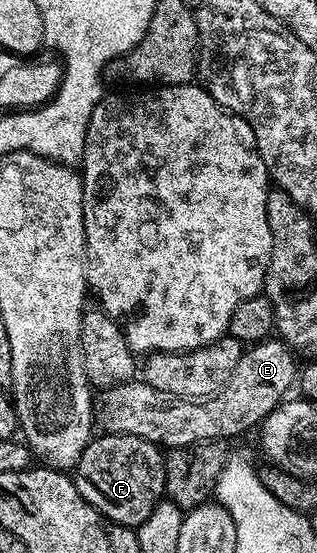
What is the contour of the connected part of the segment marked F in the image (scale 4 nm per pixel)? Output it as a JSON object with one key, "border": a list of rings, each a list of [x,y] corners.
{"border":[[[98,434],[83,449],[75,468],[79,493],[109,523],[138,528],[165,495],[162,448],[138,435]]]}

